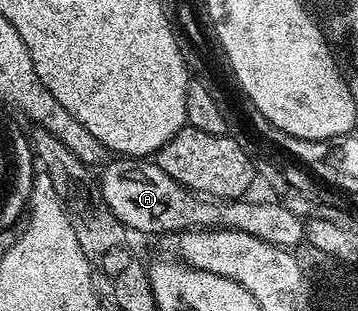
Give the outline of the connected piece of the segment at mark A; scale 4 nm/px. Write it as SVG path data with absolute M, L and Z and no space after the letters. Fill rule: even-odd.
M116 157L103 164L98 175L98 190L114 217L129 232L171 237L181 231L225 227L250 233L275 247L296 249L306 239L306 223L295 210L283 202L252 203L248 197L217 201L211 197L187 191L174 177L162 173L155 161L148 157Z

